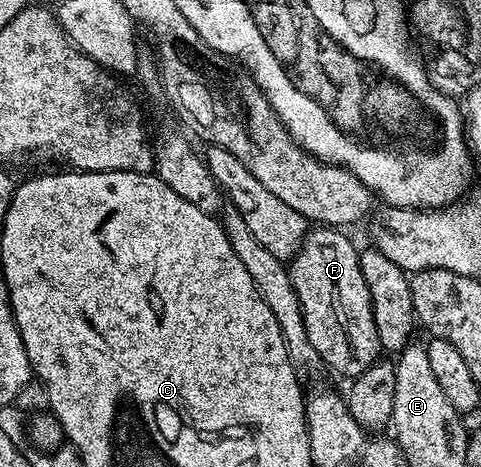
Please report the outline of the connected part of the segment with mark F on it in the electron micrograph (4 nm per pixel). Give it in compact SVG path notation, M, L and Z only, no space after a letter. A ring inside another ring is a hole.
M313 228L305 235L305 242L301 246L301 250L291 260L288 267L291 276L291 284L295 288L295 292L299 296L299 304L303 308L303 320L307 324L307 336L311 340L311 344L315 348L318 359L322 363L325 362L337 374L349 374L348 376L356 376L362 374L372 362L378 361L379 355L382 353L381 341L379 340L379 332L375 328L375 320L373 319L373 305L371 304L371 292L367 288L367 280L363 280L363 268L359 268L359 260L361 255L358 247L353 247L353 242L348 238L346 231L341 228Z

